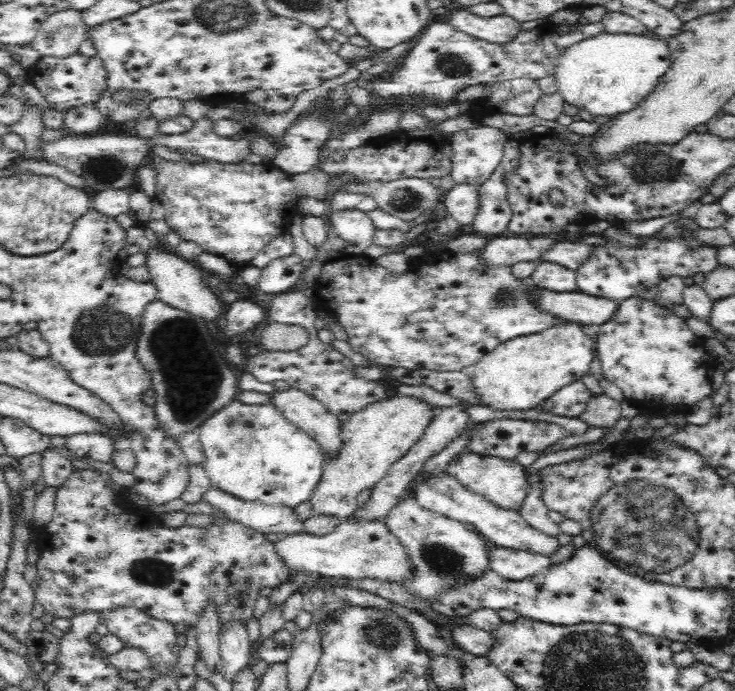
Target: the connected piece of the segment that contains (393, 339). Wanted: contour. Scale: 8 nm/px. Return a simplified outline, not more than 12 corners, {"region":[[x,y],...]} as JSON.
{"region":[[482,248],[394,274],[348,254],[314,299],[374,365],[470,368],[568,323]]}

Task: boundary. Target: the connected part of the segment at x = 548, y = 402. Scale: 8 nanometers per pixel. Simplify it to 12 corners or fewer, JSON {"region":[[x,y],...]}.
{"region":[[581,380],[560,388],[538,407],[579,418],[593,395]]}

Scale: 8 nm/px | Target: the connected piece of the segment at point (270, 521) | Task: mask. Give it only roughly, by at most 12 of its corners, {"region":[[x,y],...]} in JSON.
{"region":[[212,484],[201,500],[263,535],[305,532],[289,506],[240,500]]}

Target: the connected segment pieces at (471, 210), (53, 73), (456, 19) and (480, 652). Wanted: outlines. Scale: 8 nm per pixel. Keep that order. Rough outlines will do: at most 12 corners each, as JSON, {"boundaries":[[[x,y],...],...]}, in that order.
{"boundaries":[[[456,184],[441,194],[447,212],[470,225],[480,206],[478,188]],[[42,57],[27,70],[58,112],[94,105],[106,88],[100,57]],[[464,8],[447,23],[498,44],[514,40],[520,23],[504,13],[482,18]],[[470,624],[451,628],[452,645],[475,656],[492,648],[494,637]]]}

